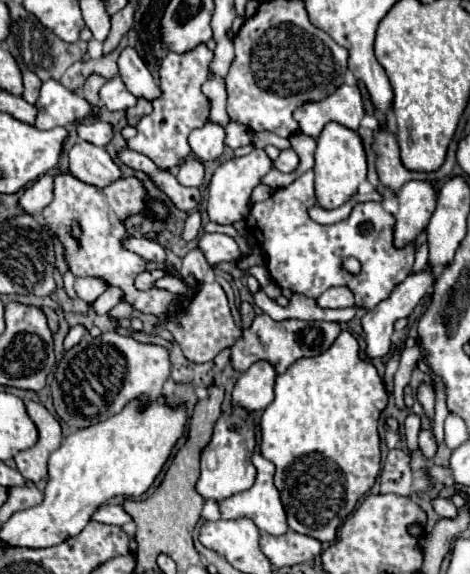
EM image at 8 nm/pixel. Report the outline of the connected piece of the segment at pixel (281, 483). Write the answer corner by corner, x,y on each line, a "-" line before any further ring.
342,331
338,335
338,339
334,341
334,345
324,351
322,355
316,355
316,357
310,357
310,359
298,359
294,365
288,367
286,373
278,375
276,377
276,385
274,385
274,401
264,409
264,415
260,419
260,453
270,459
274,465
276,465
276,473
274,473
274,485
280,493
280,499
282,499
282,505
284,505
284,511
286,511
286,517
288,517
288,527
294,529
296,533
302,533
302,535
308,535
308,537
314,537
318,539
320,543
324,545
330,545
336,541
336,533
338,533
338,527
346,521
346,517
356,509
356,503
360,501
362,495
366,495
370,491
370,487
374,485
376,481
376,475
380,471
380,439
378,439
378,417
382,413
382,409
386,407
388,403
388,395
384,391
384,385
382,385
382,379
380,375
376,373
374,365
362,357
360,353
360,347
358,347
358,341
352,337
352,333
348,331

